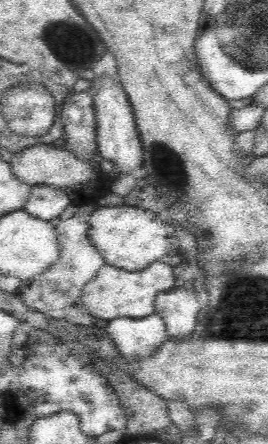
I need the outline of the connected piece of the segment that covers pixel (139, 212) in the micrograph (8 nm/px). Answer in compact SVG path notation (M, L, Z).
M128 205L92 208L87 227L88 239L108 265L126 271L142 271L150 263L158 261L164 255L174 255L179 249L179 243L173 236L176 227L166 224L157 215L158 213Z

